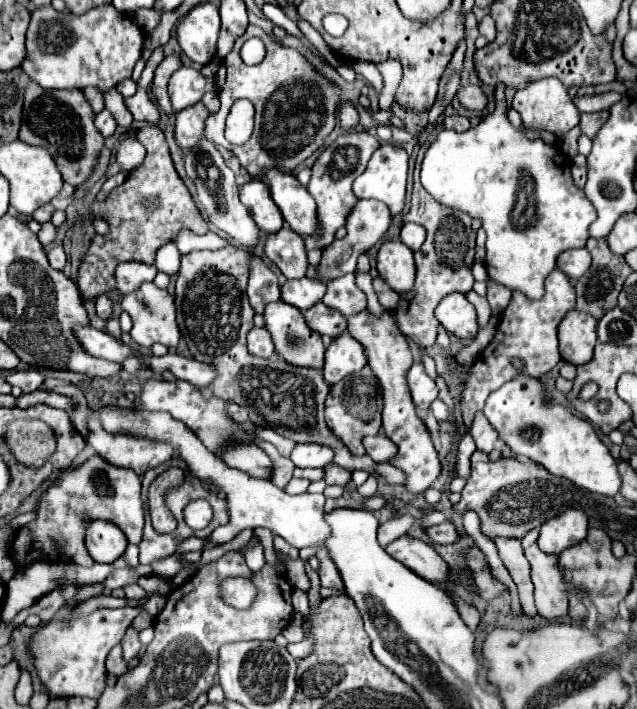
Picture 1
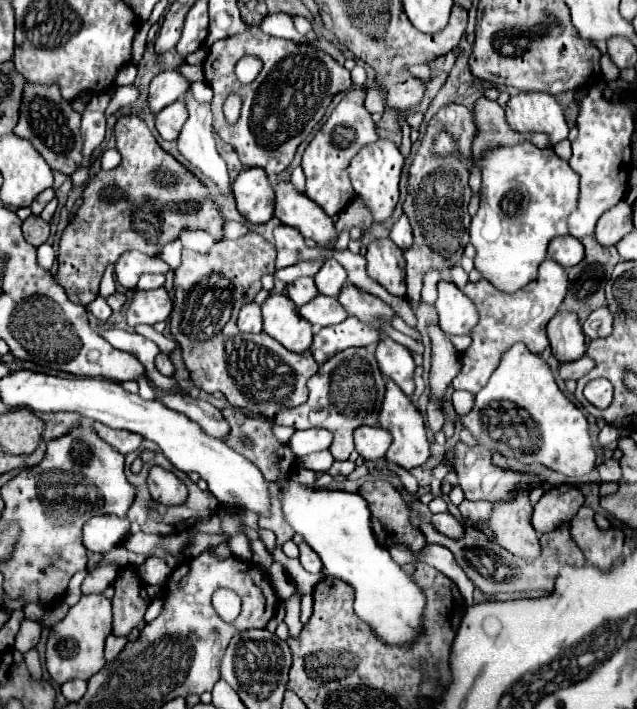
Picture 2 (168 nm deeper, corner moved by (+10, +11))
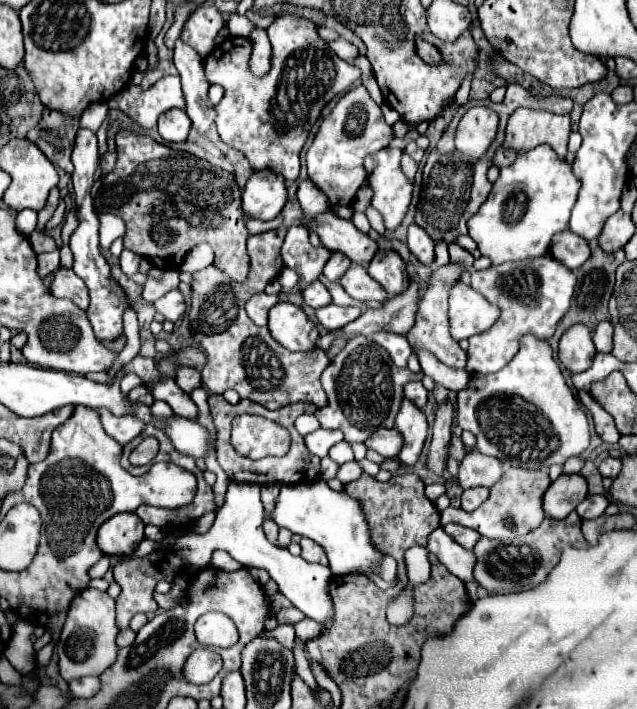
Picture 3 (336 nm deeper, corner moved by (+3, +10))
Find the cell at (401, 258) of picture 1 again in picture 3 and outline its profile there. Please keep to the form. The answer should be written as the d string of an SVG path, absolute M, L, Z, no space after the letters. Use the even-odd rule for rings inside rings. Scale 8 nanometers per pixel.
M379 249L375 253L375 257L369 263L369 275L381 283L381 287L391 293L391 295L399 295L409 287L409 279L407 279L407 271L405 271L405 261L399 257L399 253L391 251L391 249Z

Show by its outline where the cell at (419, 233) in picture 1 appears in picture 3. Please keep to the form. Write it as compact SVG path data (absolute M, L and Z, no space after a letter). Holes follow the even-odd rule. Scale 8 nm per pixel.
M409 225L407 231L407 247L409 251L425 265L433 263L433 239L419 225Z

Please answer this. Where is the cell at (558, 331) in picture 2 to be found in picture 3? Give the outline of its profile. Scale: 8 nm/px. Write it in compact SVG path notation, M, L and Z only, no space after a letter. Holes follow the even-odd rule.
M583 323L571 325L559 341L559 361L571 373L579 373L579 371L589 369L595 353L597 351L591 341L591 331Z

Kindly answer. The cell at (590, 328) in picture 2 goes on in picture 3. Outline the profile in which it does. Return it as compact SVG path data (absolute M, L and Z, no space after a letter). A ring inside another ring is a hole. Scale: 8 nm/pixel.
M605 319L605 321L601 321L601 325L597 325L595 331L593 331L593 343L595 343L595 349L597 349L597 351L609 353L611 347L613 347L611 339L613 339L613 325L611 325L609 319Z

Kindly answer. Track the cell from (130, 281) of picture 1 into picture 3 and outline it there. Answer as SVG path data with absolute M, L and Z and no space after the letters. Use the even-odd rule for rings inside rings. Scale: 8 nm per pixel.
M123 249L121 257L119 257L119 263L121 263L121 269L123 269L123 273L125 273L127 277L133 277L135 273L139 273L139 265L141 265L141 259L143 259L143 257L139 257L137 253Z

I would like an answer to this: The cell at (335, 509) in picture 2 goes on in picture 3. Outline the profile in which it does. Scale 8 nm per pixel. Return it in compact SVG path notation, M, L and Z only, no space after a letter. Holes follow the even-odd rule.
M315 479L311 483L297 483L297 485L281 485L281 493L273 511L273 521L279 527L289 529L301 537L313 539L317 545L323 547L329 559L329 569L333 575L347 575L347 573L373 573L379 575L379 563L383 555L375 549L367 519L361 507L361 501L351 497L345 491L333 491L325 481Z

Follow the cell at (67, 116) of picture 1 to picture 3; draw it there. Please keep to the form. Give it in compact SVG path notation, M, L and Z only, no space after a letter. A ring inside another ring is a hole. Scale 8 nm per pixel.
M45 107L41 121L27 133L27 139L33 141L55 167L73 173L71 151L75 145L77 131L79 131L79 117Z

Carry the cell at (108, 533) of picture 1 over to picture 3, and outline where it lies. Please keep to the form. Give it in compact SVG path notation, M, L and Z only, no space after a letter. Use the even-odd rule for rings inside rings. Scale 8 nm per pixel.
M135 513L107 519L97 531L97 545L105 555L129 555L143 541L143 521Z

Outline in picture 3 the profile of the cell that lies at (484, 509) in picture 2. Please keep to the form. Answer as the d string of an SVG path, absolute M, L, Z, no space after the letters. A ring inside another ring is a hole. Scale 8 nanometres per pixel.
M475 487L475 489L465 489L461 495L461 507L465 511L475 511L485 499L489 497L487 487Z

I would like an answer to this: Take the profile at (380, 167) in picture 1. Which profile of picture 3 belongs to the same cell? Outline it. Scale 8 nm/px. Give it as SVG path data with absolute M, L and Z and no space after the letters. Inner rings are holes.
M385 147L385 149L365 157L365 171L367 171L367 177L369 177L367 183L373 189L371 205L383 215L387 231L393 231L403 221L407 207L411 203L411 193L413 193L413 183L405 177L405 173L401 169L401 149Z

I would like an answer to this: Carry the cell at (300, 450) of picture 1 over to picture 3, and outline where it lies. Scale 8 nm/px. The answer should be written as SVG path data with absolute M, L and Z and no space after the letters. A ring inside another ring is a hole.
M317 429L309 435L305 435L305 445L307 449L317 455L317 457L325 457L329 453L329 449L343 441L343 433L341 431L325 431L325 429Z

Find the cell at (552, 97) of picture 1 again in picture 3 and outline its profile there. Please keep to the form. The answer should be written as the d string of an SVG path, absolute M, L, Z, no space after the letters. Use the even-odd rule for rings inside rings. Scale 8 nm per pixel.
M521 107L513 111L509 117L505 145L523 153L541 143L547 143L555 149L559 157L565 157L569 135L571 135L569 115L555 115L549 111Z

